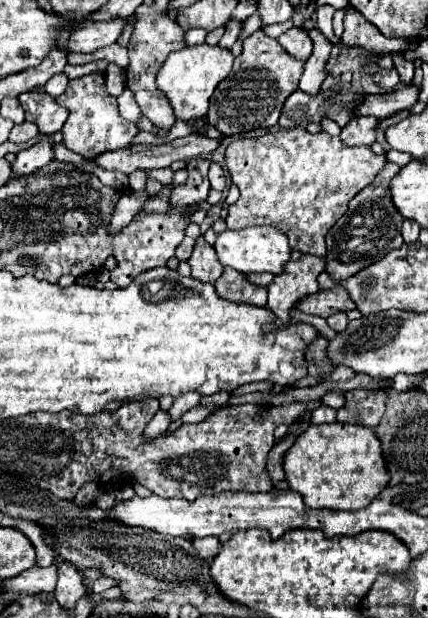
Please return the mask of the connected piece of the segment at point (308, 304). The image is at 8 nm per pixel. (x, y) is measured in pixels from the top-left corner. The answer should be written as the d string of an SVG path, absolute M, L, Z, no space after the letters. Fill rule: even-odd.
M336 287L336 289L328 289L328 291L320 289L318 293L314 293L310 297L304 297L304 301L300 301L296 305L296 309L304 311L304 313L310 313L310 315L318 315L318 317L328 319L336 311L354 309L354 303L350 301L346 289Z

